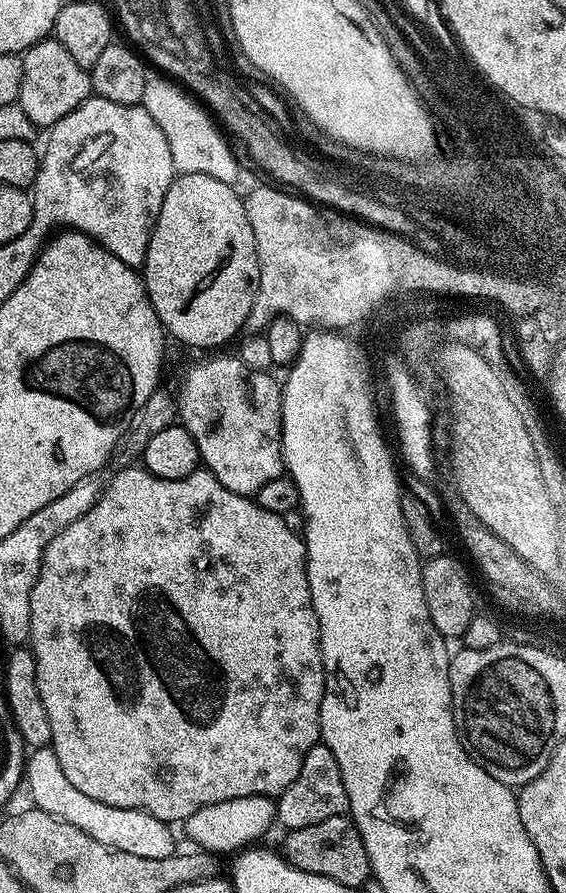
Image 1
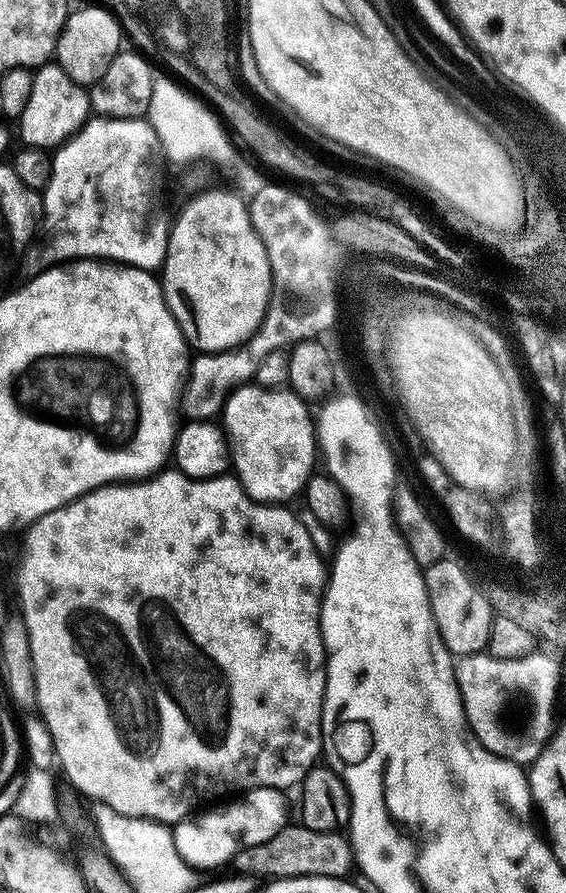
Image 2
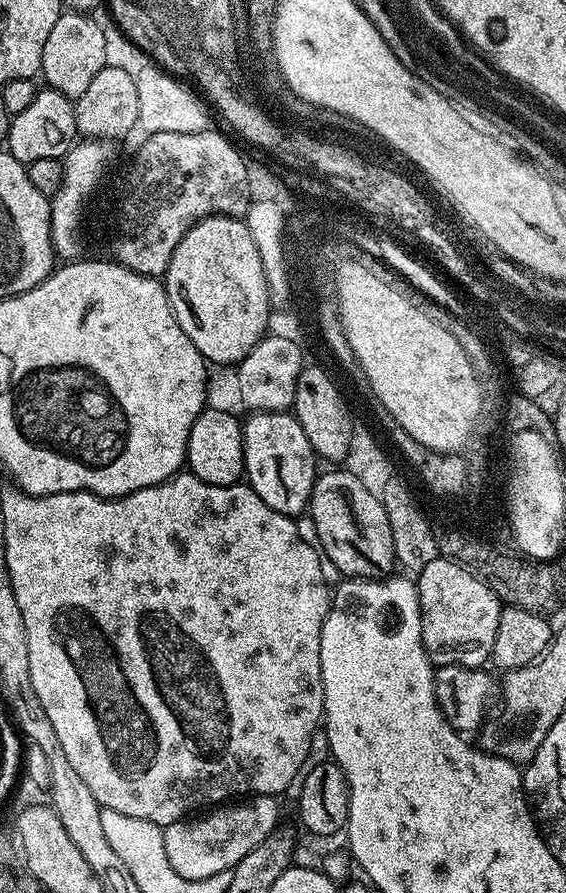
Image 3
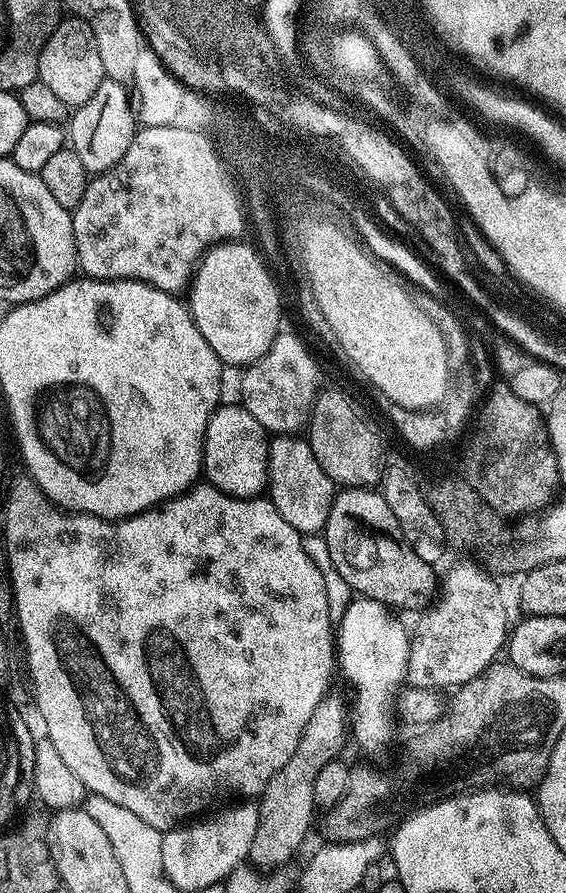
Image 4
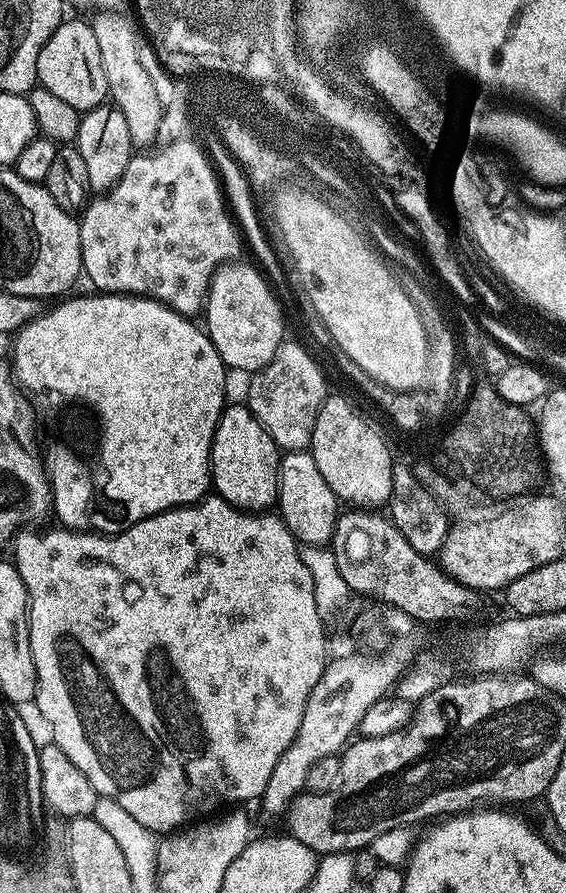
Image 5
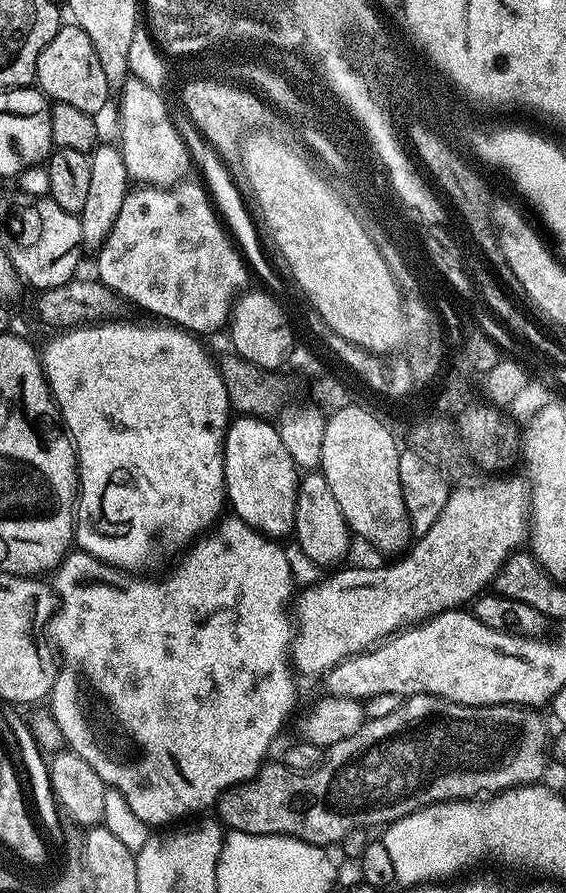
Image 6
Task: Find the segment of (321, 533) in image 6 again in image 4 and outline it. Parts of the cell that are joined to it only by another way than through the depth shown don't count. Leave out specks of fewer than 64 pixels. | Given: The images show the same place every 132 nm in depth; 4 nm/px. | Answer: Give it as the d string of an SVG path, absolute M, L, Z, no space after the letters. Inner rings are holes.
M276 434L268 442L268 486L270 499L278 514L302 534L323 533L337 485L318 466L307 439L296 434Z

